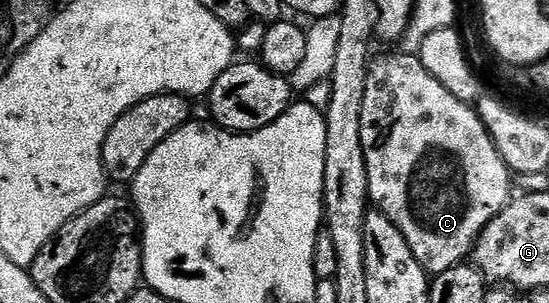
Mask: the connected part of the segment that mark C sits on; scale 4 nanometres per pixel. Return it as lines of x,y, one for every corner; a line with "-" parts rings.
395,52
395,54
386,54
383,58
375,57
371,61
370,81
364,92
360,140
368,168
370,202
380,213
388,216
388,220
392,220
392,224
396,224
396,228
400,228
404,240
408,240
408,248
412,248
416,260
425,268
427,275
437,276
448,272
448,268
459,265
465,259
462,257
465,254
467,257
473,251
480,232
484,232
484,228
490,221
512,201
512,172
504,164
492,136
486,131
480,120
477,109
471,103
456,100
456,96
452,96
452,92
448,92
448,88
444,88
444,84
440,84
440,80
436,80
436,76
432,76
432,72
428,72
428,68
424,68
421,58
417,54

